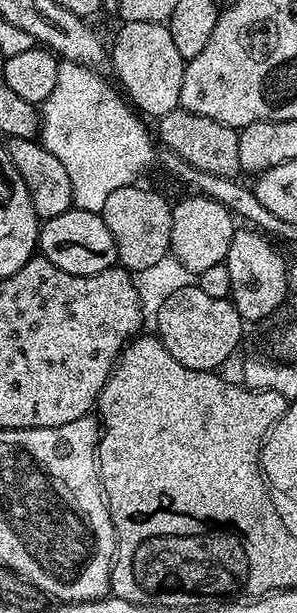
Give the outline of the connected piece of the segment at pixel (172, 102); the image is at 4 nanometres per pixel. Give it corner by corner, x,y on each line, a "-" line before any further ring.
123,21
120,26
119,34
115,37
115,46
112,49
110,46
109,49
109,65
111,61
116,75
119,76
118,84
128,102
140,114
152,117
151,119
164,117
169,111
180,108
185,62
181,51
177,51
177,46
173,43
170,28
163,23
132,21

